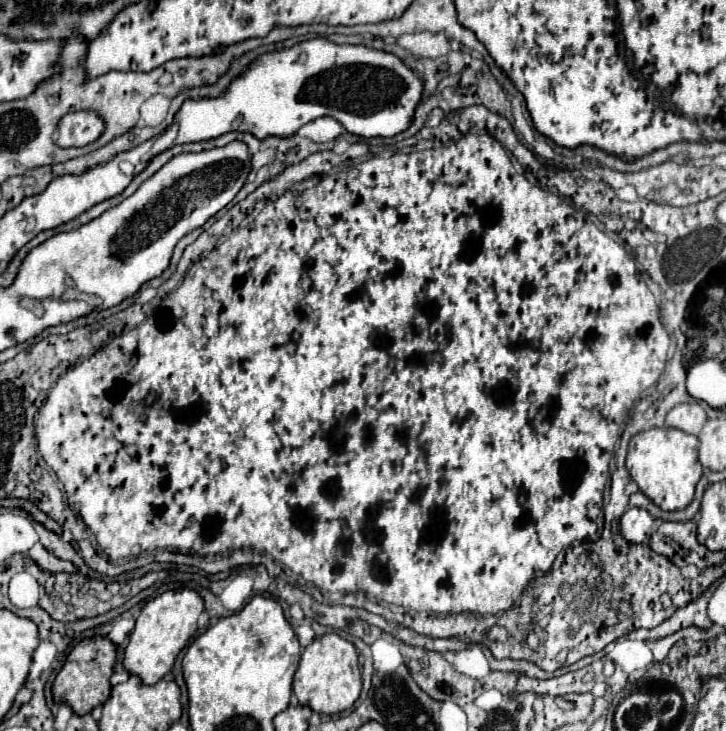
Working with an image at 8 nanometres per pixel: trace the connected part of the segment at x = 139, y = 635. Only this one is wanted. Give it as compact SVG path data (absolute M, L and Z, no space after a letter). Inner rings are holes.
M190 588L164 592L144 604L136 628L130 634L130 642L124 652L124 668L130 674L136 674L144 684L156 684L162 680L174 666L180 650L194 638L198 630L198 618L204 612L204 600Z

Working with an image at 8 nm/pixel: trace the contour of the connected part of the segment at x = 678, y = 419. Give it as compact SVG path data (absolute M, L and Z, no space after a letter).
M698 402L678 404L666 416L668 428L678 428L678 430L684 430L686 434L694 434L694 436L700 434L704 422L706 422L706 412Z

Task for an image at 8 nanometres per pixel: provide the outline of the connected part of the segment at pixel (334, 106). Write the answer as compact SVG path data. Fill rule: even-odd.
M312 38L292 48L258 56L236 76L224 96L186 100L178 110L180 130L176 144L204 142L226 132L250 132L256 138L294 136L304 124L330 116L350 134L364 138L390 138L404 132L420 102L422 80L394 54L334 44L326 38Z

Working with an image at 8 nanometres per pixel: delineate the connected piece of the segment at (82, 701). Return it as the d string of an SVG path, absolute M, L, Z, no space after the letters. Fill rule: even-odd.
M94 636L94 638L86 638L80 644L76 644L68 658L66 664L62 666L62 670L58 672L54 686L52 686L52 694L54 694L54 702L64 702L68 706L72 706L74 714L88 714L92 708L104 704L108 700L108 694L112 690L110 686L110 676L112 676L112 668L116 662L116 648L114 644L104 638L104 636Z

